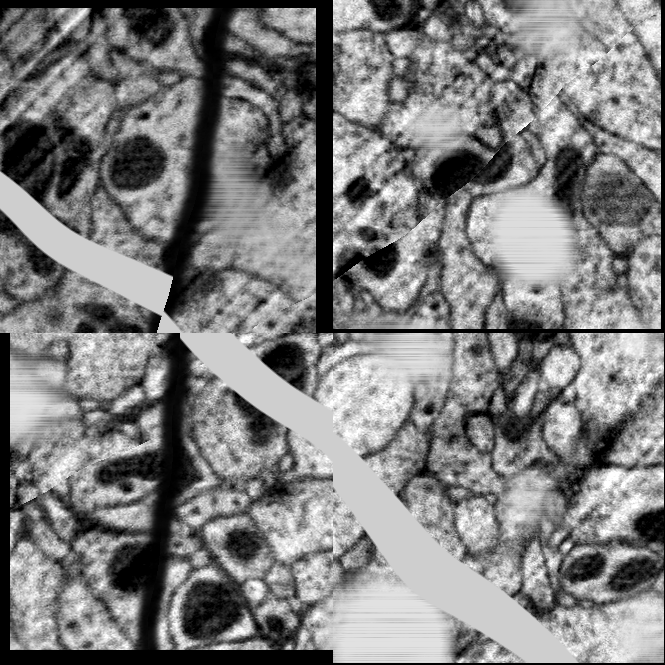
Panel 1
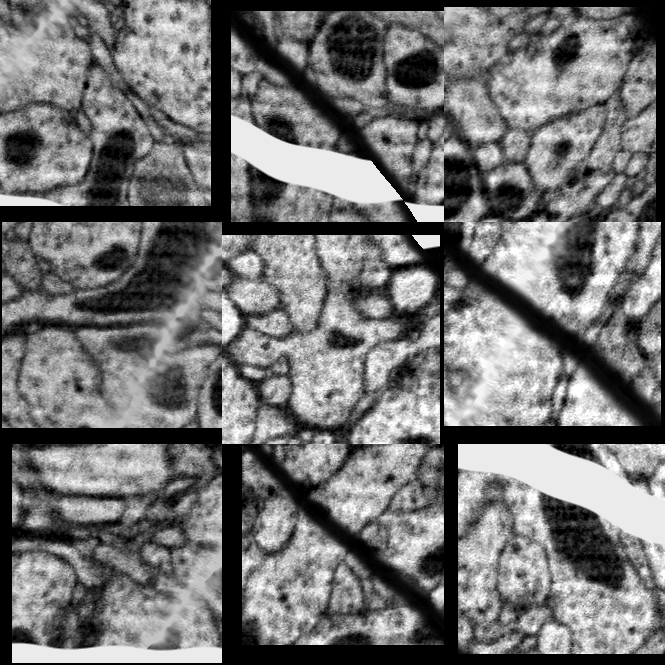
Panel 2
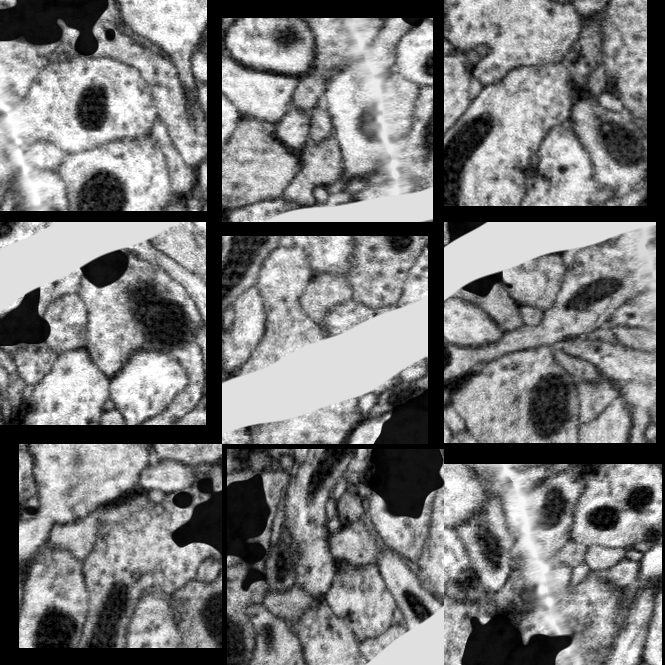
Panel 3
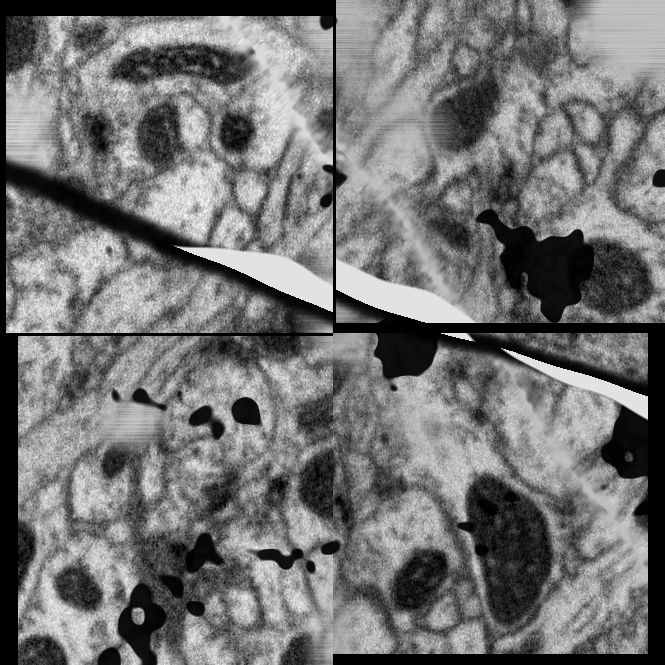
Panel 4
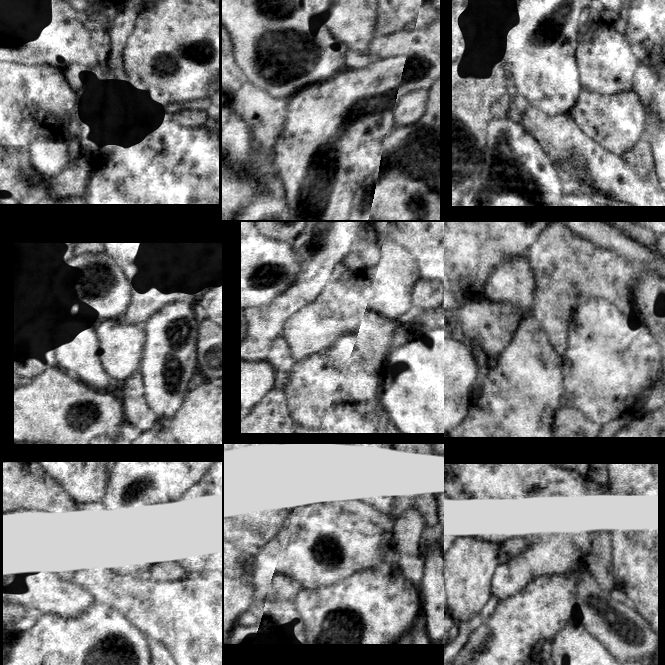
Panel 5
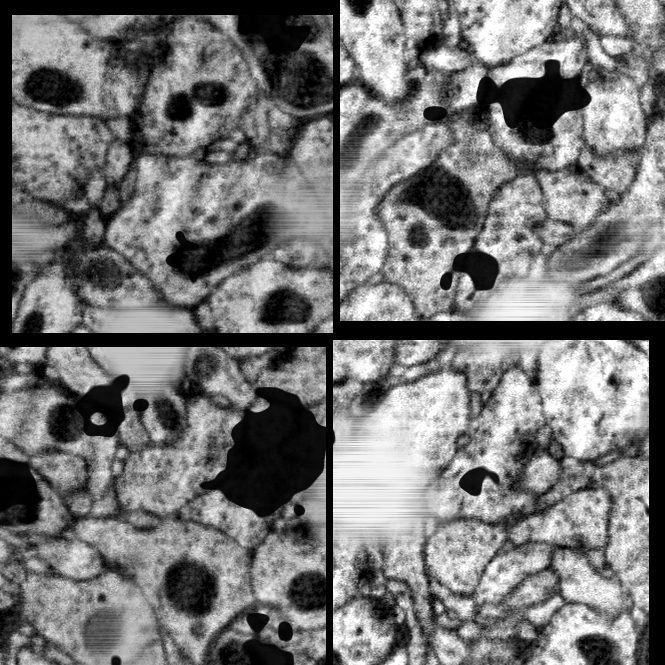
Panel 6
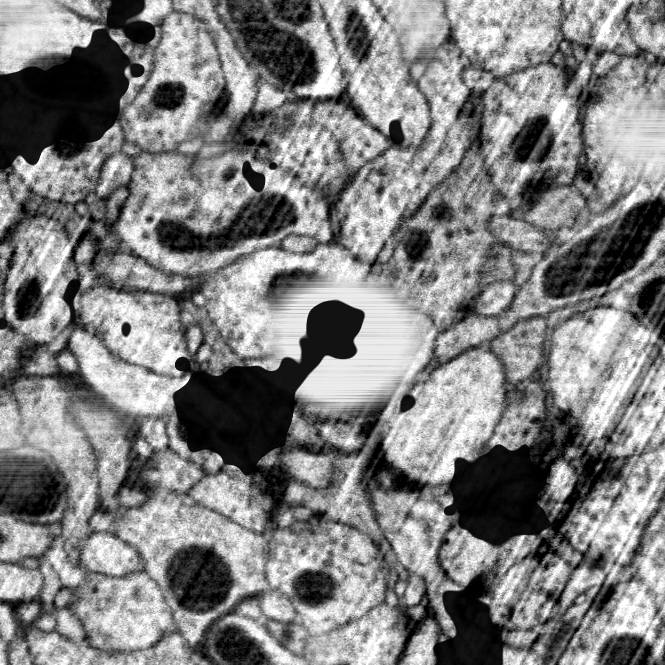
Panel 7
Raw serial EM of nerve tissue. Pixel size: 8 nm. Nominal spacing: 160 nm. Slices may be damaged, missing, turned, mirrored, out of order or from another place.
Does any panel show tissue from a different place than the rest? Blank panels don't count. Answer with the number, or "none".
4

